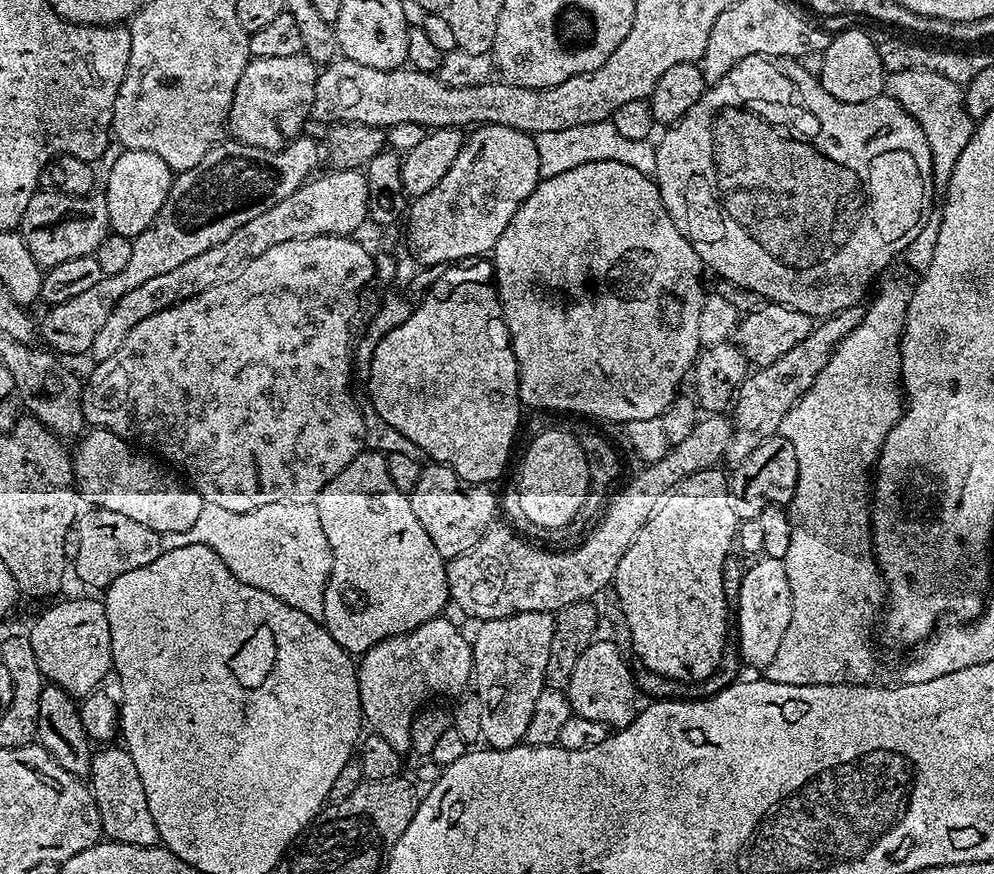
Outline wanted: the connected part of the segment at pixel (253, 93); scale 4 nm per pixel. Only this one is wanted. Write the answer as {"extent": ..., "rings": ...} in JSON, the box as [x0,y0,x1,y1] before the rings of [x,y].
{"extent":[226,54,318,152],"rings":[[[303,54],[290,58],[249,59],[246,70],[242,70],[242,78],[238,78],[228,111],[226,128],[231,139],[277,152],[286,143],[284,127],[287,124],[289,137],[301,135],[305,131],[304,119],[307,121],[312,115],[317,75],[318,65]]]}

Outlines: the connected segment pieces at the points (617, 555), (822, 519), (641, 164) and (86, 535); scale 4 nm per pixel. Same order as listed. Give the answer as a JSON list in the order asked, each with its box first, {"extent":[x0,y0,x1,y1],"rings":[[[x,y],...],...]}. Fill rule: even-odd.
[{"extent":[447,412,732,622],"rings":[[[724,412],[705,415],[694,426],[690,438],[671,445],[662,459],[645,464],[640,473],[611,497],[599,524],[574,550],[549,550],[527,544],[506,525],[494,522],[484,537],[466,554],[447,561],[448,594],[476,622],[513,616],[516,612],[551,612],[570,606],[570,602],[592,600],[616,579],[618,562],[630,550],[630,542],[646,522],[662,507],[662,502],[686,478],[703,468],[717,467],[724,460],[732,437],[732,417]]]},{"extent":[766,262,918,686],"rings":[[[893,262],[884,269],[882,280],[885,284],[881,286],[880,293],[872,300],[872,305],[867,305],[862,322],[842,338],[842,342],[836,345],[832,351],[832,357],[826,362],[822,374],[802,394],[802,398],[782,418],[782,426],[779,435],[785,436],[794,446],[794,454],[798,454],[798,486],[794,490],[792,500],[786,505],[786,511],[790,518],[792,533],[790,534],[790,550],[784,555],[786,566],[786,578],[790,578],[790,598],[792,599],[792,617],[786,635],[782,637],[782,646],[778,646],[778,654],[774,656],[774,662],[770,662],[766,669],[766,679],[779,684],[793,684],[794,686],[806,686],[807,684],[866,684],[873,679],[876,672],[876,648],[872,645],[872,627],[877,627],[878,617],[886,604],[886,585],[876,563],[876,553],[872,543],[872,525],[870,523],[870,473],[876,463],[882,446],[886,442],[886,434],[894,427],[901,416],[904,415],[906,407],[905,397],[902,395],[902,377],[900,374],[900,343],[904,333],[904,319],[906,310],[910,310],[910,298],[914,298],[918,272],[915,272],[904,262]]]},{"extent":[535,120,656,180],"rings":[[[611,120],[570,126],[570,130],[546,130],[535,133],[538,146],[538,170],[541,180],[554,178],[554,174],[566,174],[586,162],[622,162],[622,166],[634,166],[642,174],[652,176],[656,170],[656,144],[651,139],[626,138],[614,130]]]},{"extent":[74,507,164,590],"rings":[[[89,507],[89,512],[81,511],[76,517],[74,529],[79,535],[79,553],[74,562],[76,576],[88,588],[106,590],[114,578],[122,578],[129,570],[138,570],[138,566],[150,566],[154,558],[164,551],[160,541],[161,533],[118,514],[118,510]]]}]

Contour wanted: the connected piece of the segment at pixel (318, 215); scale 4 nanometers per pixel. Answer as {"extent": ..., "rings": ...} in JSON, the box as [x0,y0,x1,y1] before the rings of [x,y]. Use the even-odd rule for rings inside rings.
{"extent":[90,168,368,362],"rings":[[[345,168],[343,170],[328,170],[325,173],[325,176],[316,174],[305,180],[302,187],[294,190],[294,194],[290,194],[290,198],[282,198],[282,202],[278,202],[278,206],[274,206],[266,214],[258,214],[258,218],[254,218],[252,224],[234,230],[234,234],[230,234],[230,238],[226,242],[206,250],[206,254],[198,254],[198,258],[190,258],[190,262],[182,262],[182,266],[170,270],[167,274],[158,274],[155,278],[142,282],[142,286],[138,286],[134,290],[130,290],[130,294],[118,298],[118,306],[114,306],[114,310],[110,310],[110,318],[106,318],[106,322],[98,330],[98,335],[94,337],[90,353],[91,359],[94,358],[93,361],[99,362],[110,358],[110,354],[117,352],[118,346],[122,346],[123,340],[126,339],[126,334],[130,334],[130,330],[134,330],[134,326],[138,326],[138,322],[142,322],[142,318],[150,318],[150,314],[154,314],[158,310],[166,310],[171,304],[189,300],[202,290],[210,290],[210,286],[232,279],[243,269],[245,264],[258,258],[258,254],[266,254],[266,250],[270,250],[270,246],[278,246],[278,242],[309,240],[312,236],[347,236],[359,233],[360,227],[368,220],[368,191],[363,171]]]}

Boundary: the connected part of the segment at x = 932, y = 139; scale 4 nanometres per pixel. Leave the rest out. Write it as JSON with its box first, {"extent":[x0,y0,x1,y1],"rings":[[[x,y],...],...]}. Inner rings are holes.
{"extent":[883,69,974,189],"rings":[[[903,69],[885,75],[883,95],[898,102],[898,106],[922,126],[924,141],[930,146],[933,189],[947,189],[950,174],[954,174],[954,166],[958,166],[958,158],[962,150],[966,150],[966,142],[970,142],[974,127],[972,115],[964,105],[964,88],[930,70]]]}

